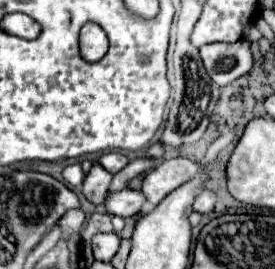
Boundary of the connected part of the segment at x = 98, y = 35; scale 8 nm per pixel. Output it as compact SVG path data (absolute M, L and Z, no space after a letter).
M94 22L84 24L79 34L79 48L81 56L88 62L100 60L108 52L106 32Z

